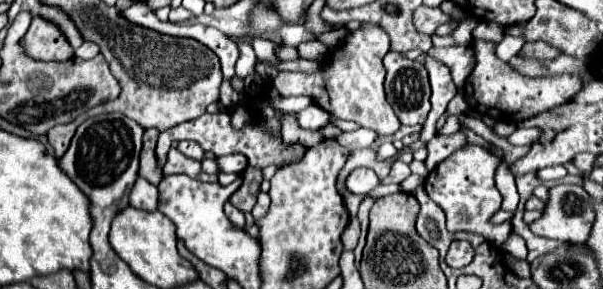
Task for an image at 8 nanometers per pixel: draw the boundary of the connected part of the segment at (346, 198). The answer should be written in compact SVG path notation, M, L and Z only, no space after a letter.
M349 190L343 194L343 202L345 202L345 208L349 210L351 216L357 216L357 208L359 208L359 202L363 200L365 196L357 196L357 194L351 194Z

